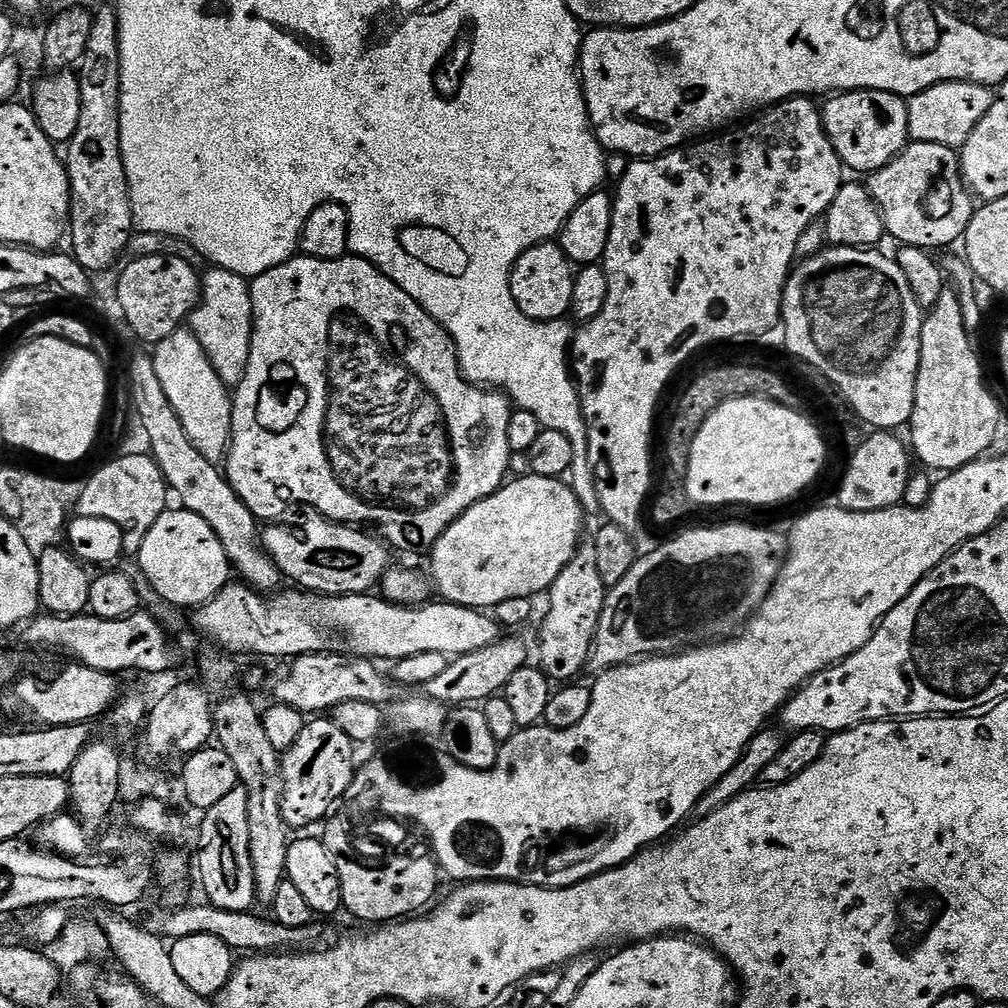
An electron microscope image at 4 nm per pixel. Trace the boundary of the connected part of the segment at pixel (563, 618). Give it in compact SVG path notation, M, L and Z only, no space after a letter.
M590 542L581 543L574 558L554 578L552 587L546 593L548 613L540 628L540 660L538 667L553 682L572 682L583 668L587 669L592 654L594 634L602 618L606 589L598 575L594 546Z

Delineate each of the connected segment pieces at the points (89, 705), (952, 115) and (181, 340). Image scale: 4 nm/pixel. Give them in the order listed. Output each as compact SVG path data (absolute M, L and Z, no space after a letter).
M68 662L57 676L43 680L40 676L21 675L7 693L8 704L21 708L28 716L37 720L37 725L57 728L71 724L88 724L107 713L115 705L122 689L115 675L102 670L94 670L79 662Z
M951 80L930 86L907 97L908 134L915 142L934 142L947 148L963 148L966 138L974 134L974 126L986 118L986 110L996 101L996 92L987 84L971 84Z
M188 330L174 331L155 345L152 361L158 370L158 382L162 382L162 390L166 390L166 398L170 398L170 406L174 406L178 422L182 422L182 430L186 430L186 438L198 446L198 454L202 454L202 458L219 465L227 457L228 445L232 442L232 396L229 385L218 378L198 338L194 338Z

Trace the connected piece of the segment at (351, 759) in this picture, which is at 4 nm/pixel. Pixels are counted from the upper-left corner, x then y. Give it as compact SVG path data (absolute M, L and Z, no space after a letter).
M312 718L305 723L302 734L298 734L298 742L294 742L294 746L290 746L290 750L282 756L281 812L289 829L308 828L316 823L319 825L331 813L328 811L335 806L336 800L345 799L352 779L356 777L358 759L355 751L357 749L352 740L330 718Z

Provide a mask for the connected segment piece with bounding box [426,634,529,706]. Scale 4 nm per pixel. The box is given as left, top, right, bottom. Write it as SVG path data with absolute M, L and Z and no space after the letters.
M508 634L489 648L449 659L446 670L442 670L438 678L432 679L426 685L426 694L447 706L476 706L494 695L503 693L506 682L510 682L514 673L525 668L528 663L527 642L520 634Z

